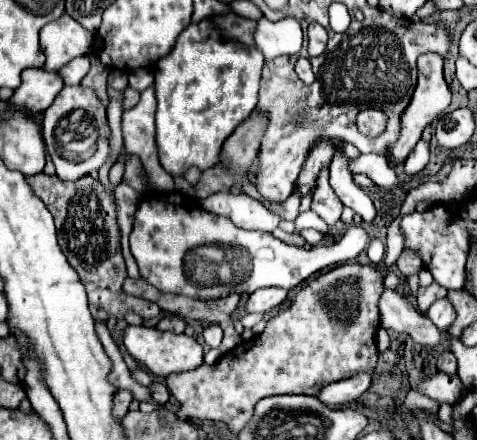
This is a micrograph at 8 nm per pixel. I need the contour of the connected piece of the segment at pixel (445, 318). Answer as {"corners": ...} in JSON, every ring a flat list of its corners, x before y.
{"corners":[[438,299,436,303,432,303,432,307,428,309,426,315,442,331,448,331,448,327,452,325,452,319,456,317,456,313,454,313,454,309,452,309,452,305,450,305,448,299]]}

